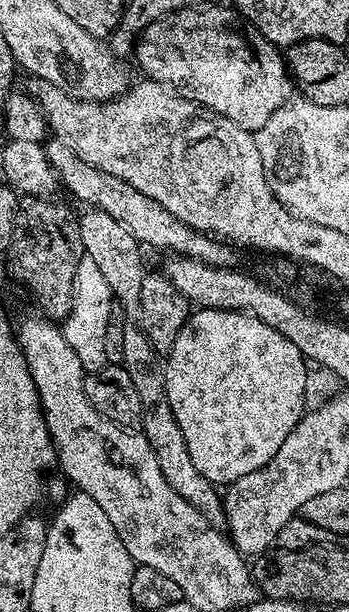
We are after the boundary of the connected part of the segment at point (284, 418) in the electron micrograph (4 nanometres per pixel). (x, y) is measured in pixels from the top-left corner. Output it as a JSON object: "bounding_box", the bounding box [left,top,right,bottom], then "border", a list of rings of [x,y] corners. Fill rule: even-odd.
{"bounding_box":[163,308,307,484],"border":[[[202,308],[187,315],[181,332],[177,332],[177,340],[173,340],[173,348],[165,356],[163,375],[177,428],[181,428],[189,456],[193,456],[193,464],[197,464],[197,472],[205,480],[230,484],[273,460],[277,448],[285,444],[285,436],[293,432],[305,413],[307,369],[307,359],[292,342],[253,316]]]}

